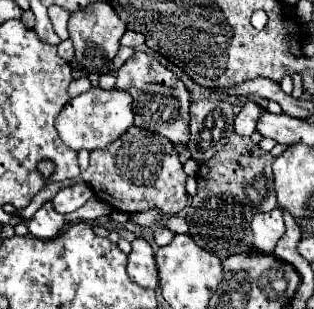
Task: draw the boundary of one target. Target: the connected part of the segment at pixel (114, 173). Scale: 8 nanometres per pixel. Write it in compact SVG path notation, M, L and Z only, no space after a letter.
M130 128L130 132L122 134L116 142L112 142L104 150L90 152L90 166L88 170L80 172L76 180L66 180L66 182L54 182L52 186L46 186L40 190L40 194L32 200L32 204L18 214L24 220L30 220L30 216L46 202L56 196L58 190L62 190L66 184L76 184L76 182L86 182L94 188L96 196L110 204L116 210L122 212L140 212L150 206L160 208L166 216L178 214L188 200L188 192L184 188L186 174L182 170L182 162L178 158L176 148L164 140L160 134L152 134L142 128Z

